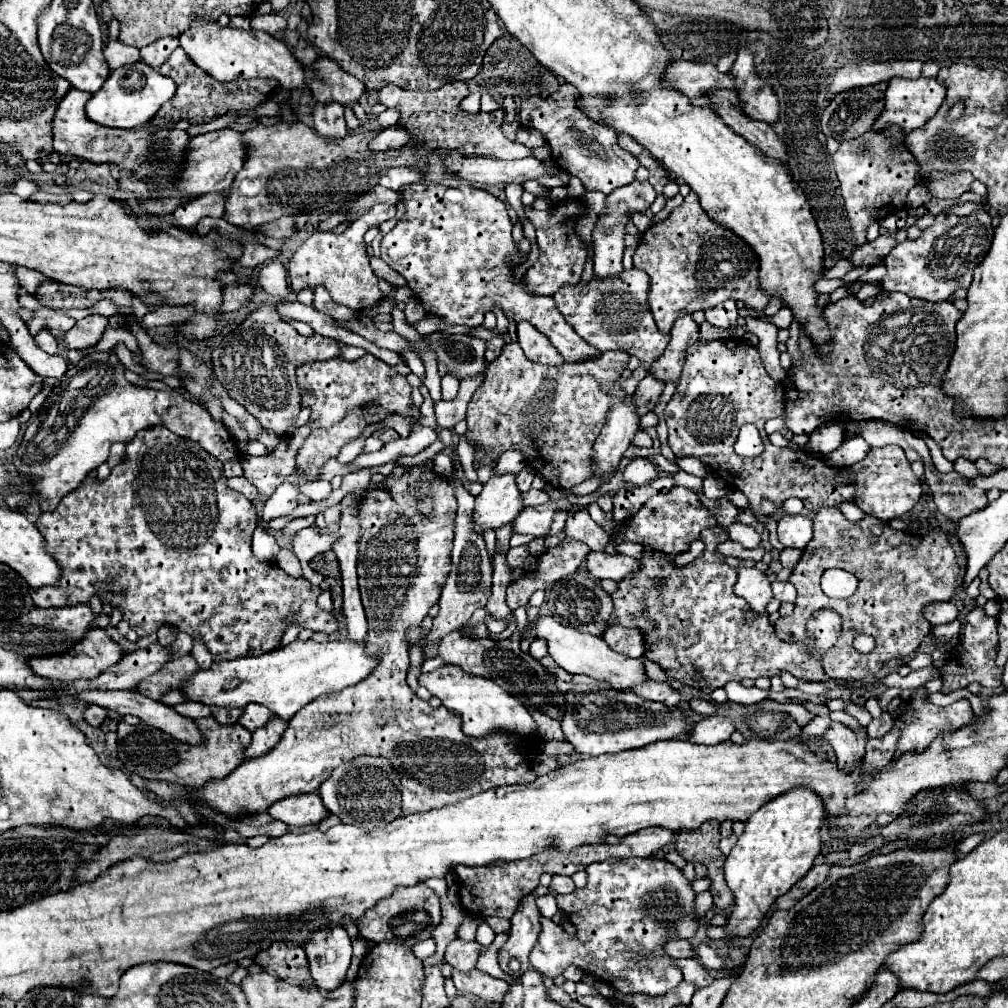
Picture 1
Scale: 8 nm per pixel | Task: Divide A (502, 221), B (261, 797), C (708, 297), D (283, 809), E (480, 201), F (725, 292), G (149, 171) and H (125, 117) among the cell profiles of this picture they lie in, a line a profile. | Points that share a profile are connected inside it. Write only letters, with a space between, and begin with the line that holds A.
A E
B
C F
D
G
H

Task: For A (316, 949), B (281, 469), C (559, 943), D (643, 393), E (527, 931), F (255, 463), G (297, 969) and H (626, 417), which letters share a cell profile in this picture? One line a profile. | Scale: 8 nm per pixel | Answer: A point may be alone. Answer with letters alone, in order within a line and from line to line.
A
B F
C
D
E
G
H

